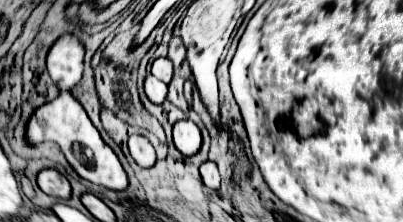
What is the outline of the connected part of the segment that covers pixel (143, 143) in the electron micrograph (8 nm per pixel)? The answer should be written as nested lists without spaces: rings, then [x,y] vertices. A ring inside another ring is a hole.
[[[132,135],[128,139],[128,149],[130,149],[130,155],[132,159],[144,167],[144,169],[150,169],[154,163],[156,163],[156,153],[154,153],[154,147],[150,145],[150,141],[146,137],[140,137],[140,135]]]

